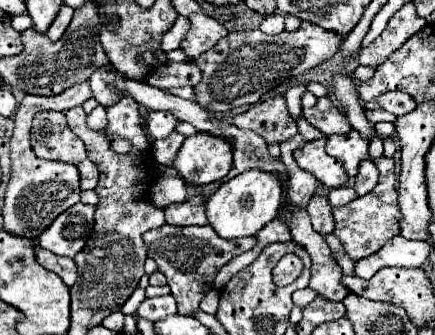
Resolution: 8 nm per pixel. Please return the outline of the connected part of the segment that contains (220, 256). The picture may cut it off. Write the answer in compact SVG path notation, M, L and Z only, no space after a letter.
M164 224L156 230L150 230L144 234L144 244L148 250L148 258L152 258L158 264L158 270L168 278L168 286L172 290L172 296L178 302L178 314L190 316L198 310L198 304L202 296L212 288L212 282L226 262L230 262L234 256L254 248L256 238L236 238L236 240L224 240L218 238L210 226L172 226Z

